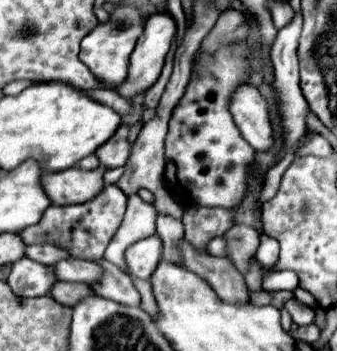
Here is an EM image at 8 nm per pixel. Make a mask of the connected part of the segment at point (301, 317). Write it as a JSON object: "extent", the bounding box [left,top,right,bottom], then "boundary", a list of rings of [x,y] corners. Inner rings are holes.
{"extent":[284,299,314,325],"boundary":[[[290,299],[288,303],[284,303],[284,309],[290,313],[296,325],[310,325],[314,321],[314,309],[300,303],[298,299]]]}

